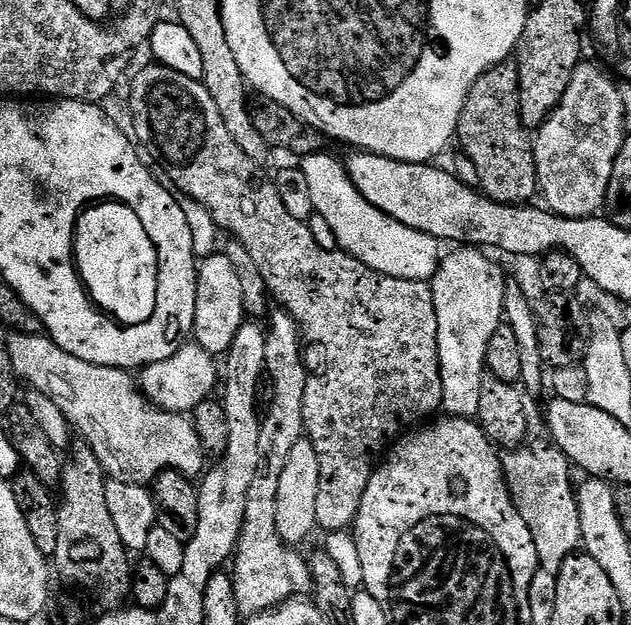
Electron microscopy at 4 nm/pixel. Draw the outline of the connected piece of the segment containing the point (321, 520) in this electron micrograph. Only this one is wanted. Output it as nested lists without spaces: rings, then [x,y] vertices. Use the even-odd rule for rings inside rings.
[[[158,64],[150,65],[143,67],[134,76],[133,87],[129,90],[129,110],[133,113],[132,137],[136,139],[140,149],[146,155],[149,153],[161,165],[160,173],[162,175],[165,173],[169,177],[168,185],[178,195],[203,204],[203,208],[207,208],[207,212],[211,212],[218,231],[225,233],[226,230],[226,235],[229,238],[239,240],[239,244],[243,244],[243,248],[247,248],[248,254],[255,259],[255,265],[259,267],[259,272],[263,272],[263,280],[267,284],[272,301],[297,321],[297,327],[301,329],[301,337],[308,343],[303,350],[305,365],[309,368],[307,388],[303,392],[304,437],[309,439],[309,443],[313,445],[315,452],[319,455],[319,497],[315,504],[315,520],[322,531],[348,531],[357,518],[359,504],[363,500],[363,492],[367,492],[367,484],[382,455],[406,431],[424,423],[426,419],[436,415],[442,409],[443,384],[441,383],[439,344],[437,343],[439,320],[435,316],[432,285],[429,282],[399,280],[395,276],[383,276],[383,272],[375,272],[375,268],[367,268],[367,264],[355,260],[343,250],[319,248],[319,244],[315,244],[315,236],[311,236],[309,223],[295,220],[295,216],[290,216],[287,212],[283,200],[279,200],[279,192],[275,188],[273,178],[270,175],[265,175],[261,171],[262,167],[255,160],[251,160],[251,156],[247,156],[247,152],[243,152],[243,148],[239,148],[239,144],[235,144],[235,140],[231,140],[231,132],[227,132],[227,124],[223,124],[223,116],[219,116],[219,107],[216,106],[215,100],[211,100],[211,92],[207,92],[204,82],[185,76],[182,72],[173,71],[169,67]]]

